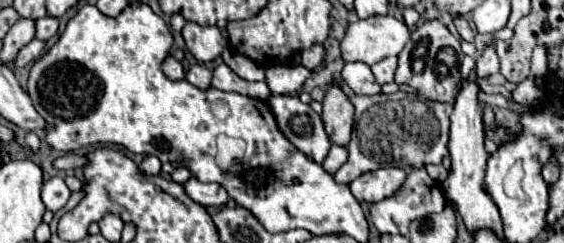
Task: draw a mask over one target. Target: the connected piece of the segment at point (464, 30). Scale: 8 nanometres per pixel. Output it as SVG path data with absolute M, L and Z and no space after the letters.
M455 17L455 27L457 27L457 31L459 31L459 35L461 35L463 41L467 41L467 43L475 41L475 33L471 31L469 23L465 21L465 17Z

